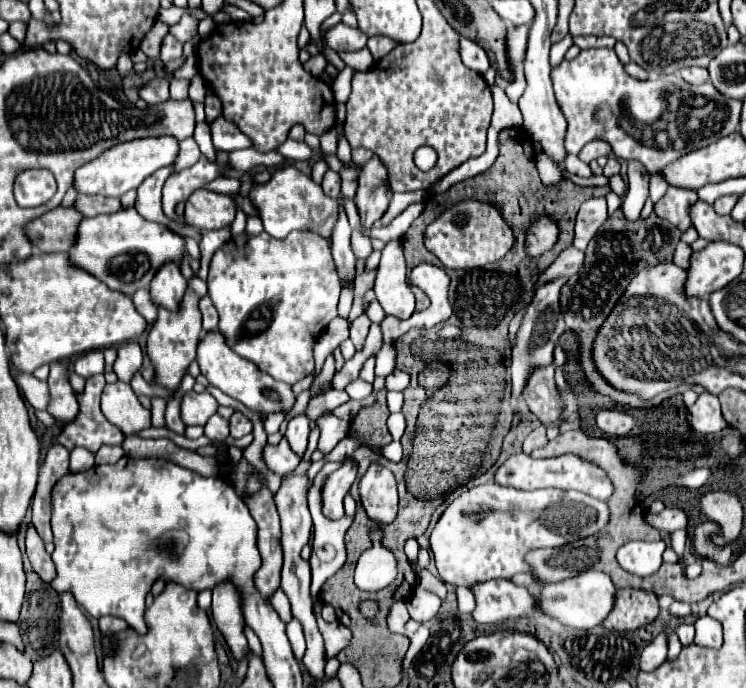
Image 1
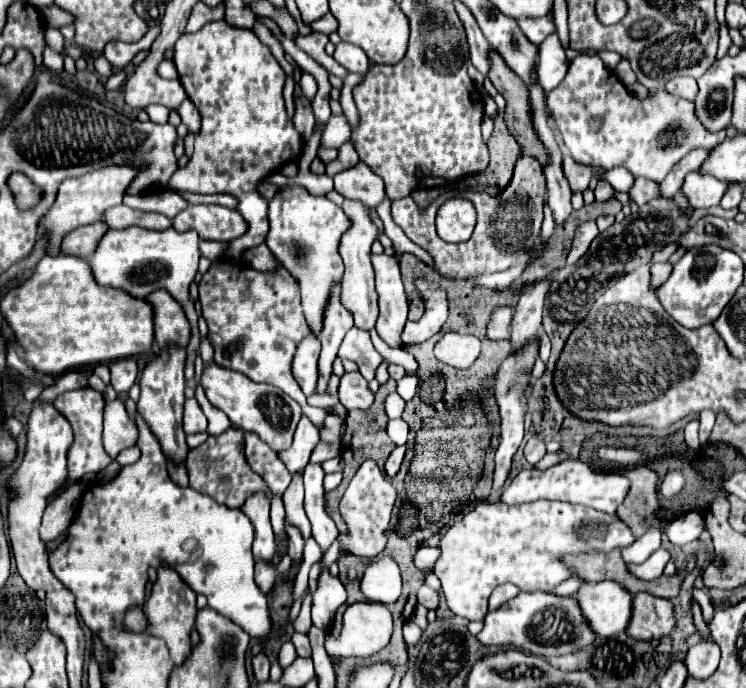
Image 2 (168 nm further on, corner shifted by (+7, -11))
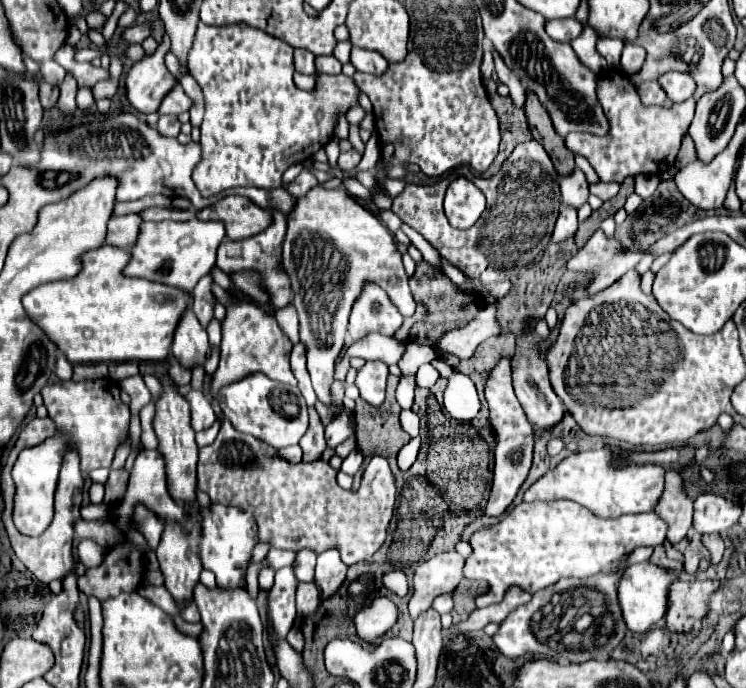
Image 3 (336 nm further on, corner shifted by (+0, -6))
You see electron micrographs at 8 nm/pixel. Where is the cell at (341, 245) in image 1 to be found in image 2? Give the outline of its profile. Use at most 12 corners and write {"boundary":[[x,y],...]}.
{"boundary":[[340,284],[332,288],[320,334],[318,394],[326,394],[332,364],[352,314],[340,304]]}

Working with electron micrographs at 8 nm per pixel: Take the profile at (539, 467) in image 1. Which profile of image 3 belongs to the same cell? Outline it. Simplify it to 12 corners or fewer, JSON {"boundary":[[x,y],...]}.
{"boundary":[[571,453],[523,501],[571,499],[599,517],[651,511],[661,465]]}

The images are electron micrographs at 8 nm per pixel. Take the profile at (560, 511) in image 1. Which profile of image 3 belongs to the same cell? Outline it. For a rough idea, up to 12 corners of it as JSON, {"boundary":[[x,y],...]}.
{"boundary":[[519,503],[471,535],[477,607],[663,545],[655,513]]}

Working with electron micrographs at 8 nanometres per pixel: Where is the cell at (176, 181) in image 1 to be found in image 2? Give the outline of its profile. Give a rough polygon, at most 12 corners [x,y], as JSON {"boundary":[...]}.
{"boundary":[[252,30],[182,34],[174,64],[202,116],[174,190],[228,192],[268,234],[258,184],[302,138],[284,70]]}

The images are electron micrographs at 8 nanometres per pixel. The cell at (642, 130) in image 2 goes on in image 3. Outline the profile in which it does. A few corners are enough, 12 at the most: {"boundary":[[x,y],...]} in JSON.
{"boundary":[[599,75],[609,133],[569,133],[565,145],[601,181],[673,165],[695,99],[641,103],[631,77]]}

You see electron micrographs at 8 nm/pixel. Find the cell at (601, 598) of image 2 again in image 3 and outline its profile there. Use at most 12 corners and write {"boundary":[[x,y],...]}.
{"boundary":[[649,561],[629,565],[617,599],[629,631],[665,617],[675,575]]}

